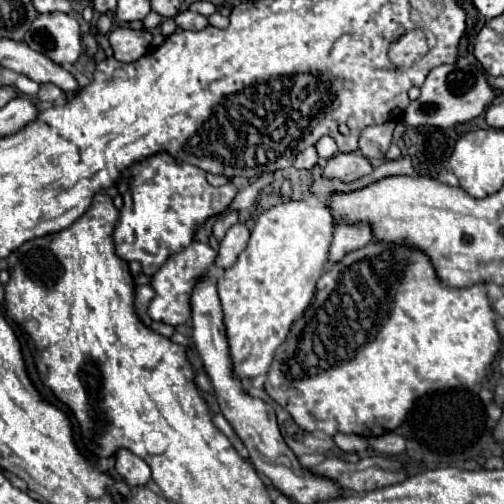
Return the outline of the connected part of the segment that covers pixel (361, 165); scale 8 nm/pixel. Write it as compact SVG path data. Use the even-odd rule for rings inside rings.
M359 151L339 153L331 159L327 159L327 163L323 167L325 179L339 179L343 183L353 183L371 173L373 173L373 167L371 167L369 159L365 159Z

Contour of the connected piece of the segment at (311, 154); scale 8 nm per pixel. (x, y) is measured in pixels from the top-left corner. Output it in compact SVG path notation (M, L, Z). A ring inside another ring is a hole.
M307 147L305 151L301 151L297 157L295 157L295 167L297 169L307 169L307 171L311 171L315 165L319 163L319 155L317 155L317 151L315 151L315 147Z

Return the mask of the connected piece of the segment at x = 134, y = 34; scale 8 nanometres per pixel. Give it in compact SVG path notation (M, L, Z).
M119 27L109 35L115 59L123 63L137 61L141 55L145 55L145 51L151 45L151 39L153 35L147 29L129 29L129 27Z

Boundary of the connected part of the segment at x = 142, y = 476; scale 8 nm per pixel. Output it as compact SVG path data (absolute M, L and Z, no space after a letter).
M121 449L117 453L117 465L115 467L117 467L117 473L121 475L121 479L127 485L145 487L151 481L151 469L149 469L149 465L143 459L139 459L137 455L133 455L131 451Z

